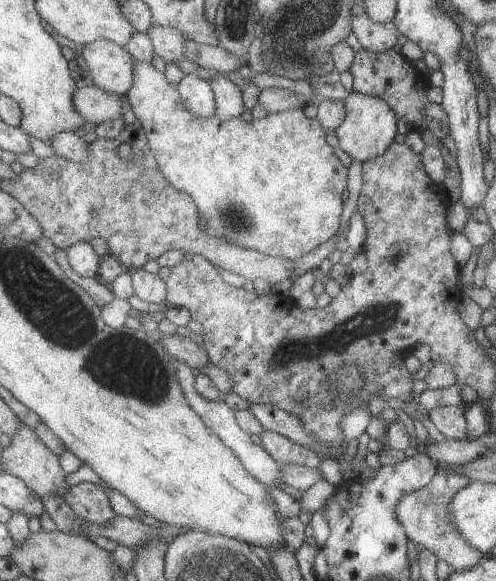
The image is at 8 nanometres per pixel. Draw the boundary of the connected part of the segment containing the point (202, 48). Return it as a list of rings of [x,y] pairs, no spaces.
[[[186,39],[185,48],[186,59],[204,68],[228,75],[243,66],[243,61],[235,53],[220,46],[206,46]]]

